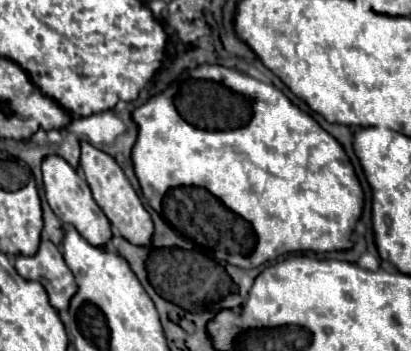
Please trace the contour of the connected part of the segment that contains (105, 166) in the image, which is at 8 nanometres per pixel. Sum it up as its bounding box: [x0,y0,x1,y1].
[81,143,153,247]

